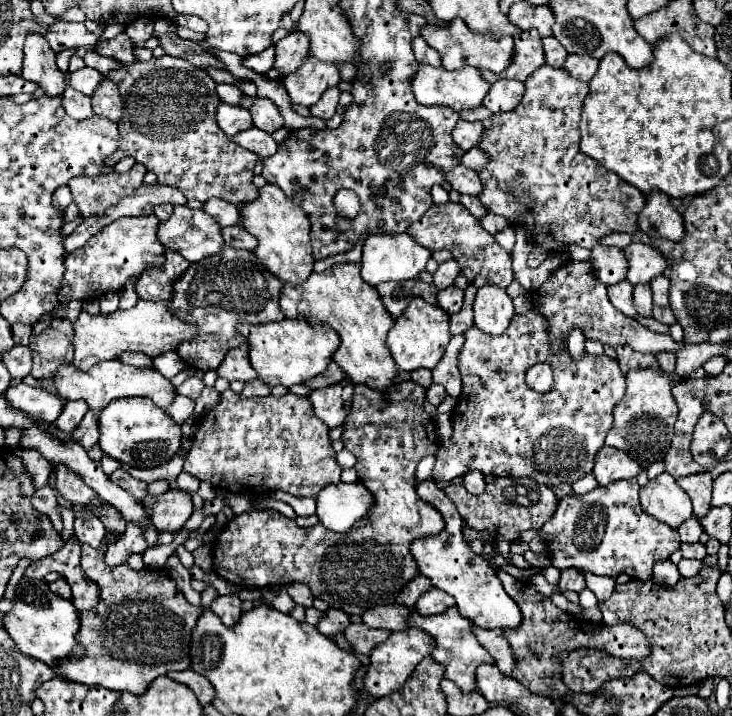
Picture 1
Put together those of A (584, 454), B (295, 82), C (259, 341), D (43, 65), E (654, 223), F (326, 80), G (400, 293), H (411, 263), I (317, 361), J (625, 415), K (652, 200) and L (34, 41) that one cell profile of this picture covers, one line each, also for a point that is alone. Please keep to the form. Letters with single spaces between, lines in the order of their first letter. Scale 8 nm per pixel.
A
B F
C I
D L
E K
G
H
J

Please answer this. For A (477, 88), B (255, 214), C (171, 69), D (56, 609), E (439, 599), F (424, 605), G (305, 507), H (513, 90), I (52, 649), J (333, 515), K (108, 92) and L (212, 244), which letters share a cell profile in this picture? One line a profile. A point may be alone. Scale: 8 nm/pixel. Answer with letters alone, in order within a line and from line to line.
A
B
C
D I
E F
G
H
J
K
L

